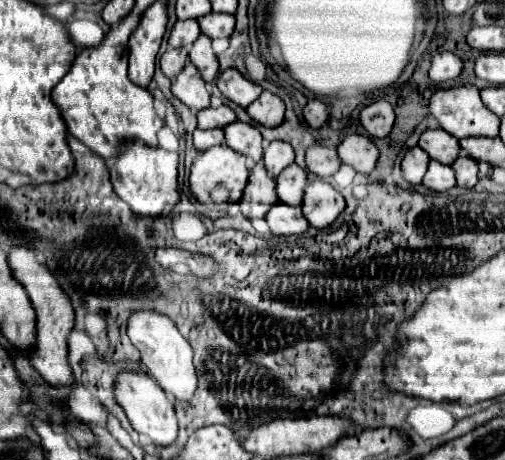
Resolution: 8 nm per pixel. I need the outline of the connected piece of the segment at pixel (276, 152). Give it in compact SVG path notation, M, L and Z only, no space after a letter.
M271 142L271 144L265 148L265 154L263 154L265 168L267 168L267 172L269 172L273 178L279 176L283 168L287 168L289 164L293 164L293 160L295 160L293 146L291 146L291 144L285 144L285 142Z

